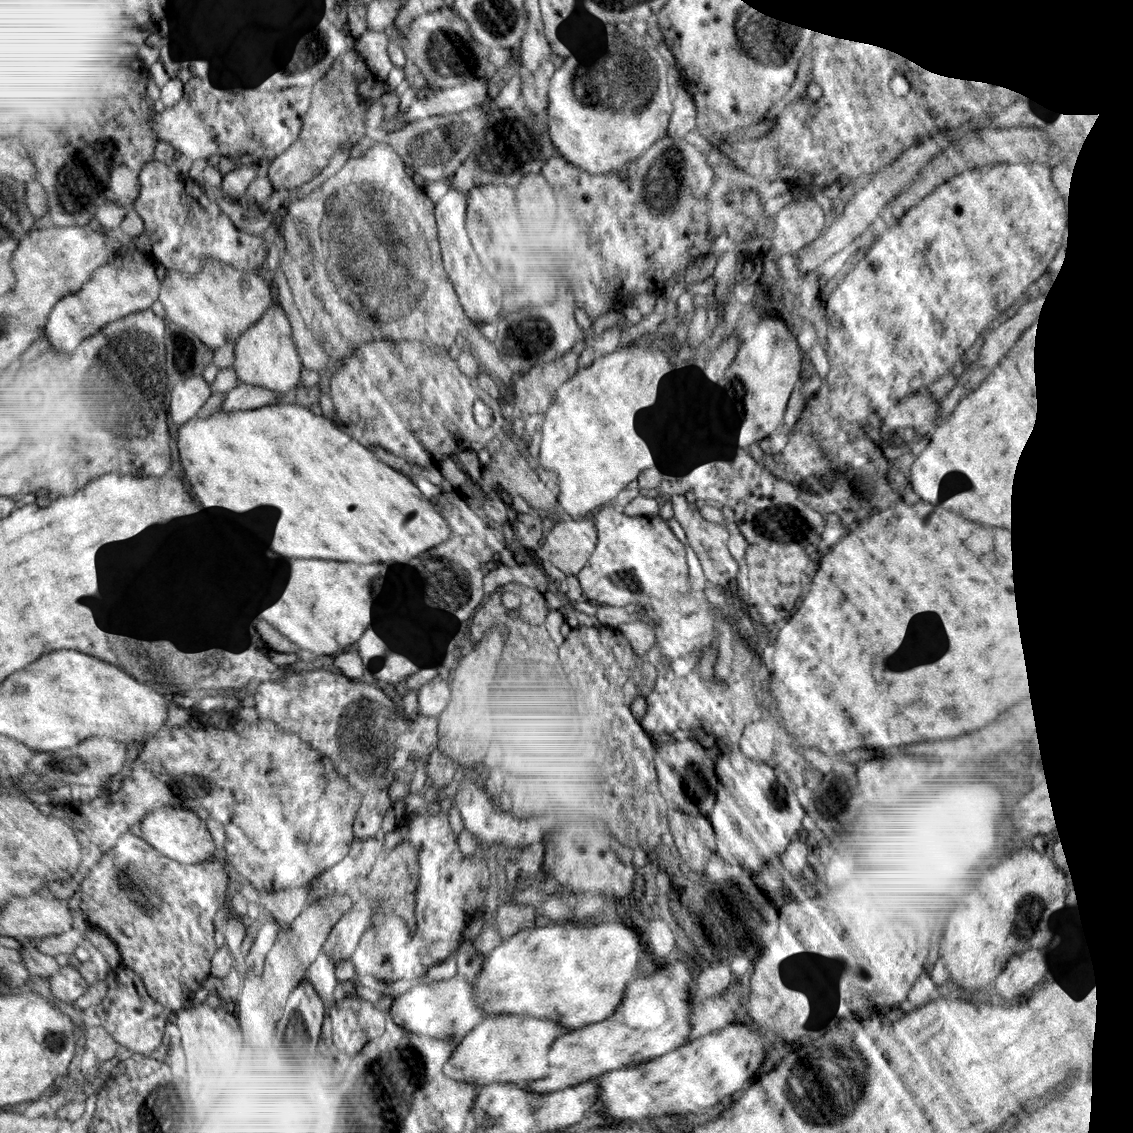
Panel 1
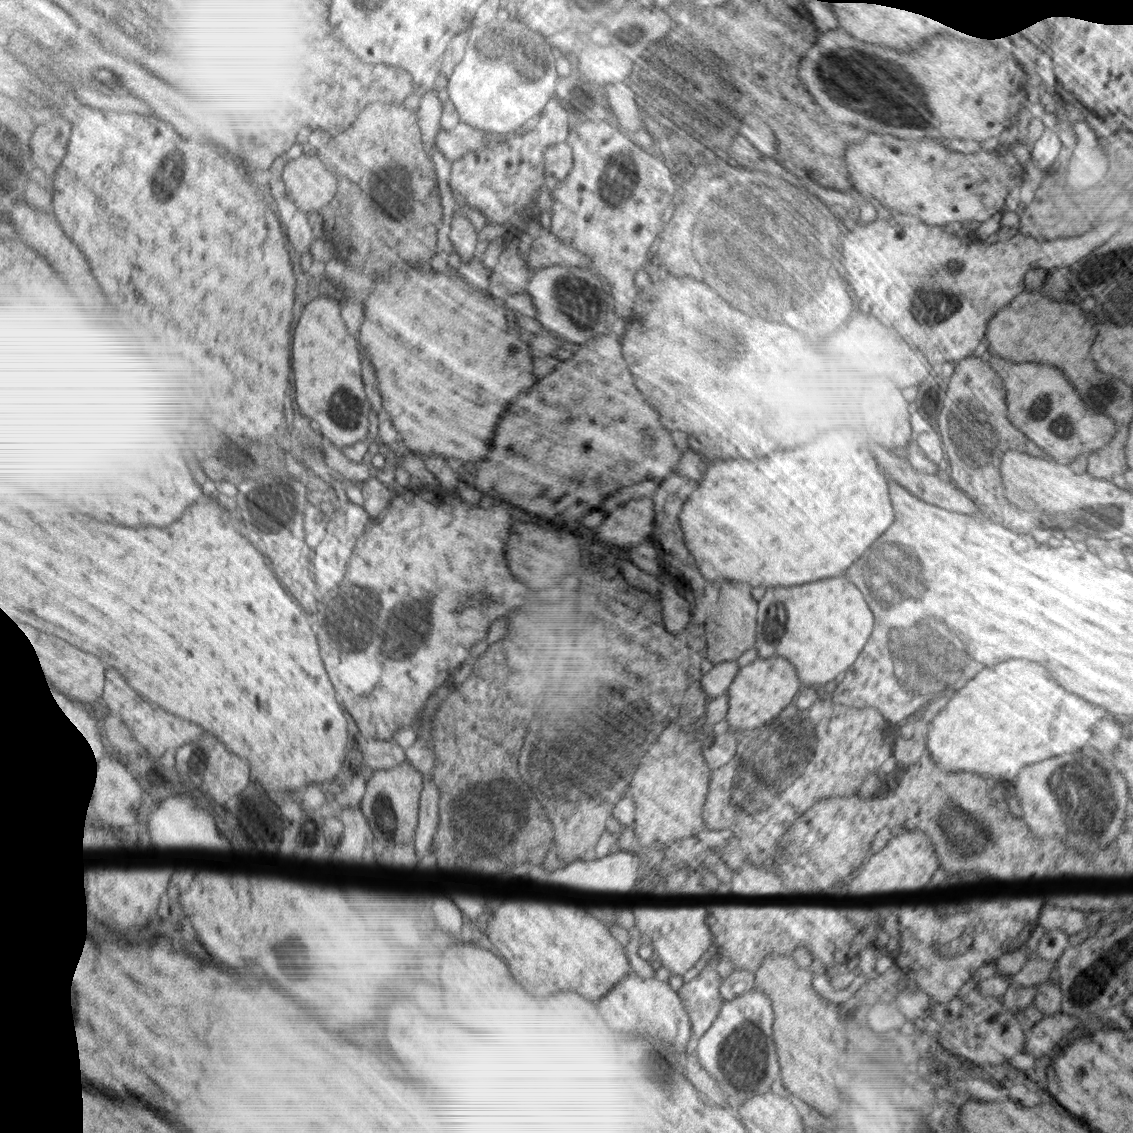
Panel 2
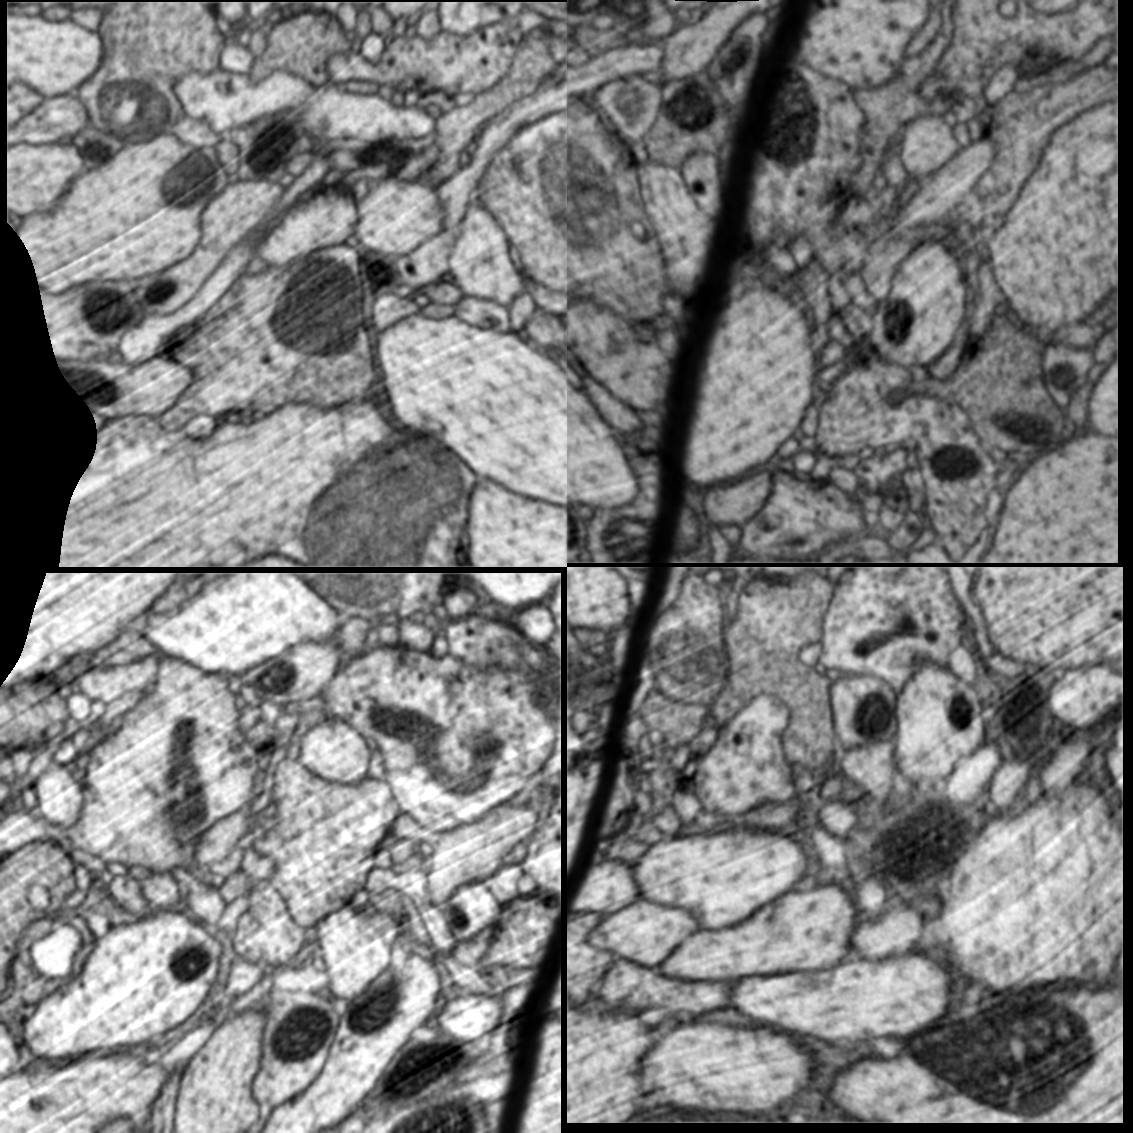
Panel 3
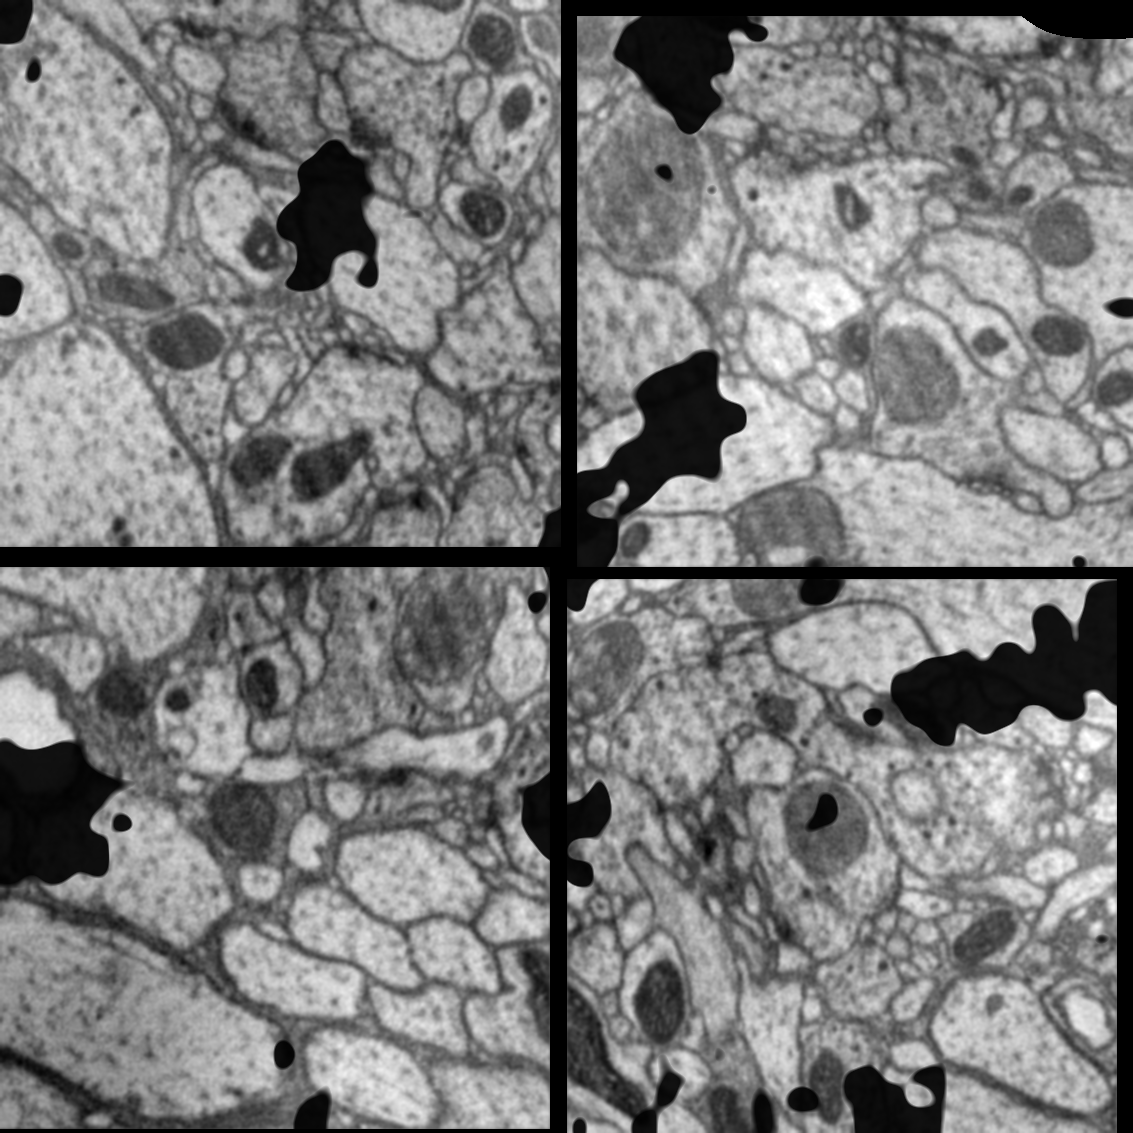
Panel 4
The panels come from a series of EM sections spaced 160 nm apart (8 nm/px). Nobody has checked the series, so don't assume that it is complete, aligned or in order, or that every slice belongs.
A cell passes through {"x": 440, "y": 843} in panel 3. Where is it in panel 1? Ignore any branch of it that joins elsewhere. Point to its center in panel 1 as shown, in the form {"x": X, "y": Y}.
{"x": 262, "y": 1003}

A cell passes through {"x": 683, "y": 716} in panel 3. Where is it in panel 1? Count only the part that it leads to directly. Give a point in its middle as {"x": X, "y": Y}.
{"x": 529, "y": 796}

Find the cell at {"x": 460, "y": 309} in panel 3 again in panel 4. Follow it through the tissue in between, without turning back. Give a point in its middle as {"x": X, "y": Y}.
{"x": 818, "y": 395}

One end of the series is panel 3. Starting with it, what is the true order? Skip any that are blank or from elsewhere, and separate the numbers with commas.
3, 1, 4, 2

